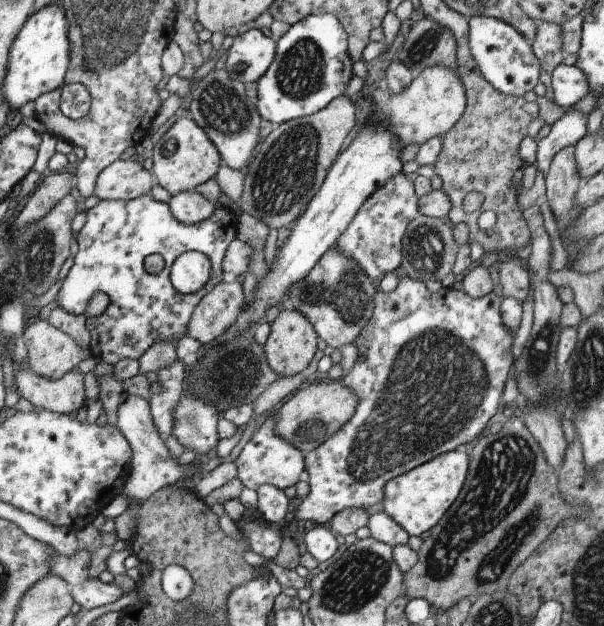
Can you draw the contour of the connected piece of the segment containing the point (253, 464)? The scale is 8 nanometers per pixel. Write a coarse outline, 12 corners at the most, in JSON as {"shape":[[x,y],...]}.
{"shape":[[273,412],[234,461],[244,488],[283,491],[304,471],[302,452],[274,431]]}

